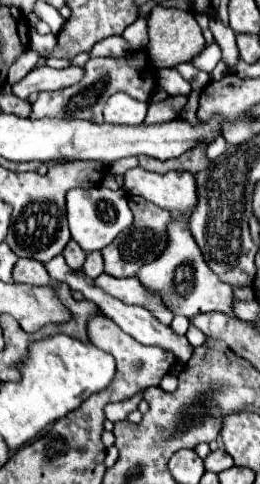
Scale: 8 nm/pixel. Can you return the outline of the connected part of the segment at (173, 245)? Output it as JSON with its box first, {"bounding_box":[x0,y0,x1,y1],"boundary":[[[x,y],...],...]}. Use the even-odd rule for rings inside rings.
{"bounding_box":[138,215,236,317],"boundary":[[[174,215],[172,221],[168,223],[168,243],[164,253],[144,265],[138,271],[138,279],[144,285],[150,285],[150,289],[154,289],[154,293],[162,293],[162,297],[166,297],[166,305],[170,305],[174,315],[184,315],[184,317],[194,317],[200,313],[226,313],[228,317],[236,317],[232,311],[234,305],[234,293],[232,293],[232,285],[222,283],[212,269],[208,267],[208,263],[204,261],[204,255],[200,251],[200,247],[196,245],[190,227],[188,227],[188,219],[184,215]]]}

